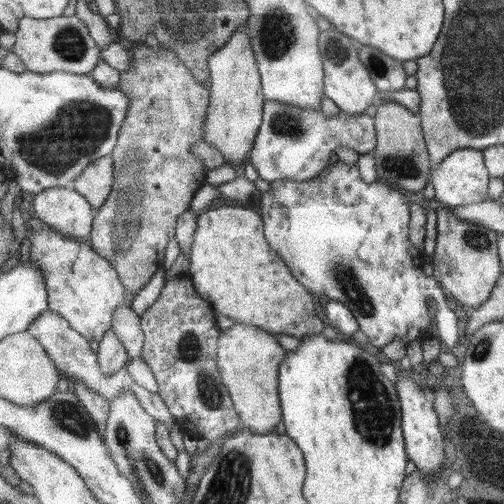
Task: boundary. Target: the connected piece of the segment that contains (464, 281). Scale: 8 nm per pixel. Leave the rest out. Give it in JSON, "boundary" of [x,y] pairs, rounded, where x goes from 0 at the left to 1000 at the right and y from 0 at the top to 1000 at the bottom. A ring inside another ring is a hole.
{"boundary":[[[877,409],[865,421],[865,488],[857,508],[863,554],[889,575],[917,607],[942,613],[968,595],[994,536],[986,492],[986,460],[952,444],[921,440]]]}

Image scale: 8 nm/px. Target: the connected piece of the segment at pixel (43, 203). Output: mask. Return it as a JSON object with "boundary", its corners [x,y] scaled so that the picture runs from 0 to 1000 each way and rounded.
{"boundary":[[[107,371],[71,389],[69,429],[115,460],[179,480],[188,452],[190,417],[181,399],[151,375]]]}

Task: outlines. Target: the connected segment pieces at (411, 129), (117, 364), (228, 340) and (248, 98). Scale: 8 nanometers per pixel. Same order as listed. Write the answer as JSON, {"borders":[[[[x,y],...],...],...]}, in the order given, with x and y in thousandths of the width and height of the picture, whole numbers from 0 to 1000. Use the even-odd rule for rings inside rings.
{"borders":[[[[750,196],[742,246],[746,250],[746,292],[734,304],[742,313],[750,361],[774,361],[784,371],[813,381],[835,381],[855,349],[853,313],[847,302],[835,234],[802,208],[782,200]]],[[[224,653],[212,659],[202,679],[196,679],[192,702],[202,740],[208,746],[234,742],[238,734],[252,730],[262,714],[254,690]]],[[[466,639],[456,651],[437,657],[433,667],[433,694],[429,720],[433,736],[440,742],[442,762],[456,774],[456,786],[472,815],[476,833],[486,847],[512,861],[546,857],[548,845],[558,837],[560,810],[552,788],[552,734],[556,718],[563,714],[569,698],[560,690],[548,665],[514,653],[510,647]]],[[[490,48],[468,54],[460,75],[421,107],[413,127],[419,129],[421,167],[411,171],[419,181],[419,206],[401,278],[425,288],[448,312],[450,325],[468,329],[498,304],[504,272],[520,242],[526,196]]]]}

